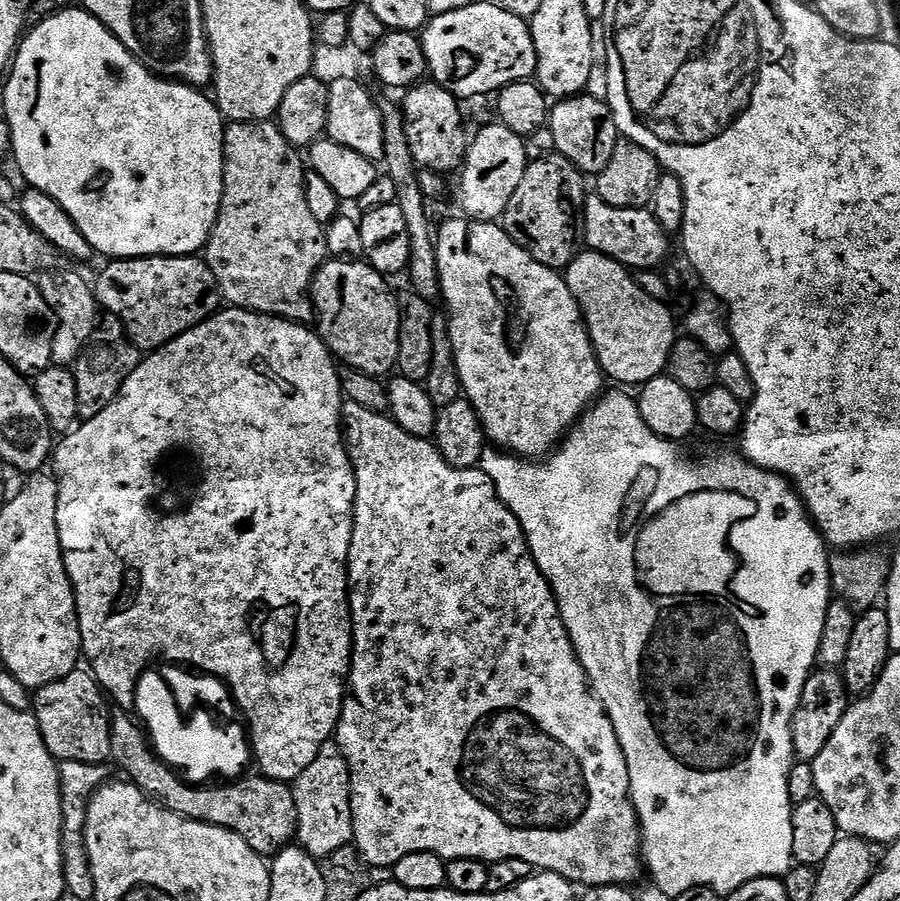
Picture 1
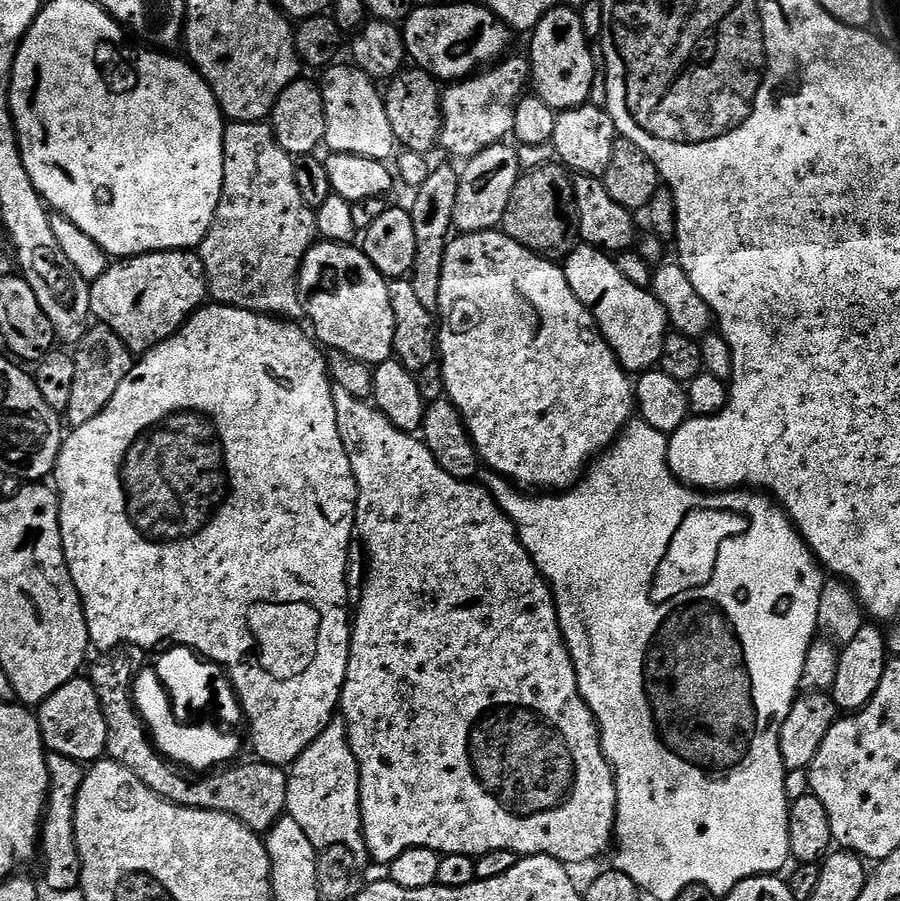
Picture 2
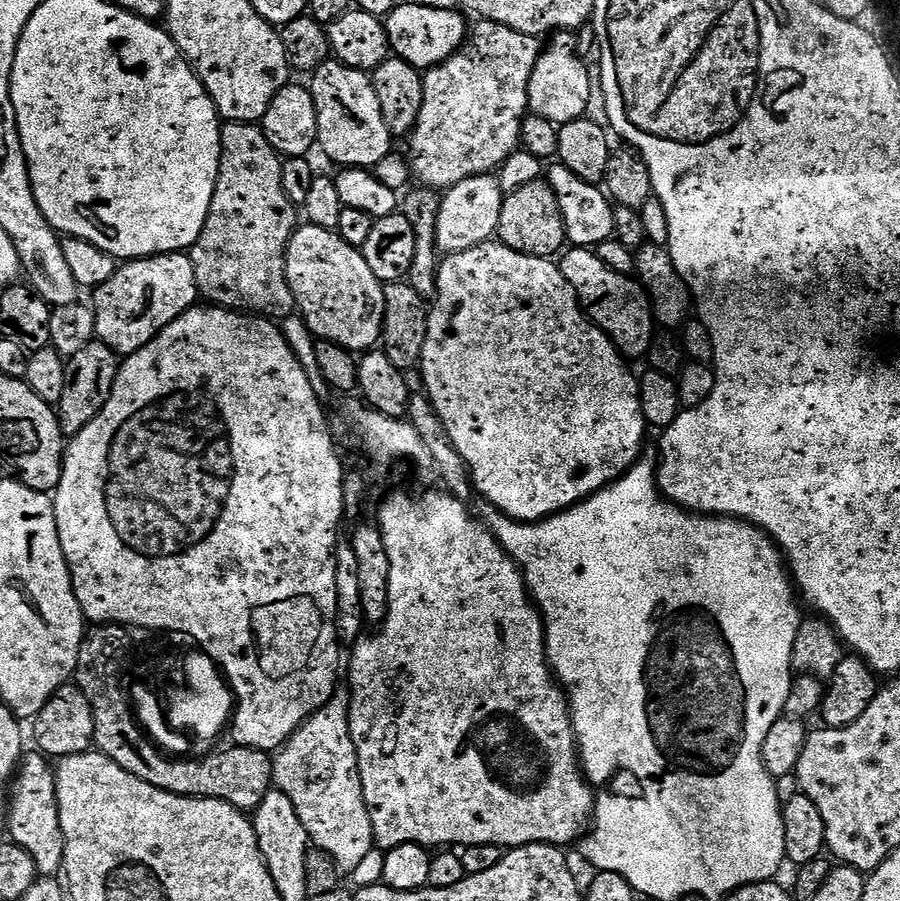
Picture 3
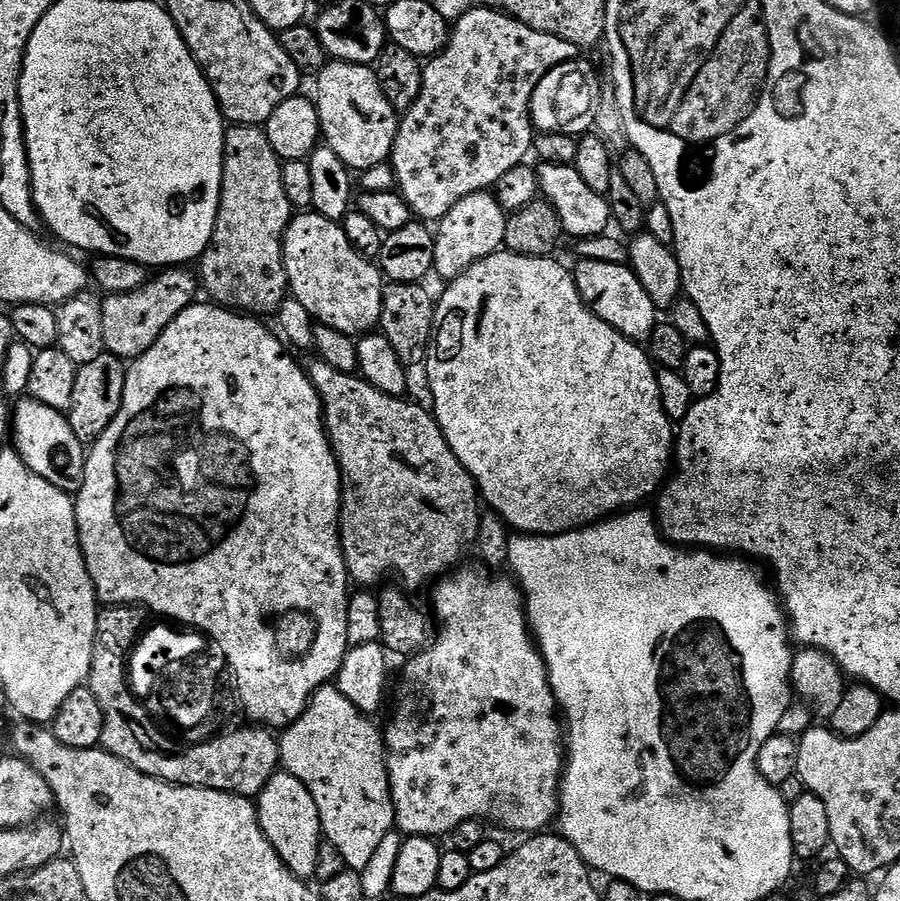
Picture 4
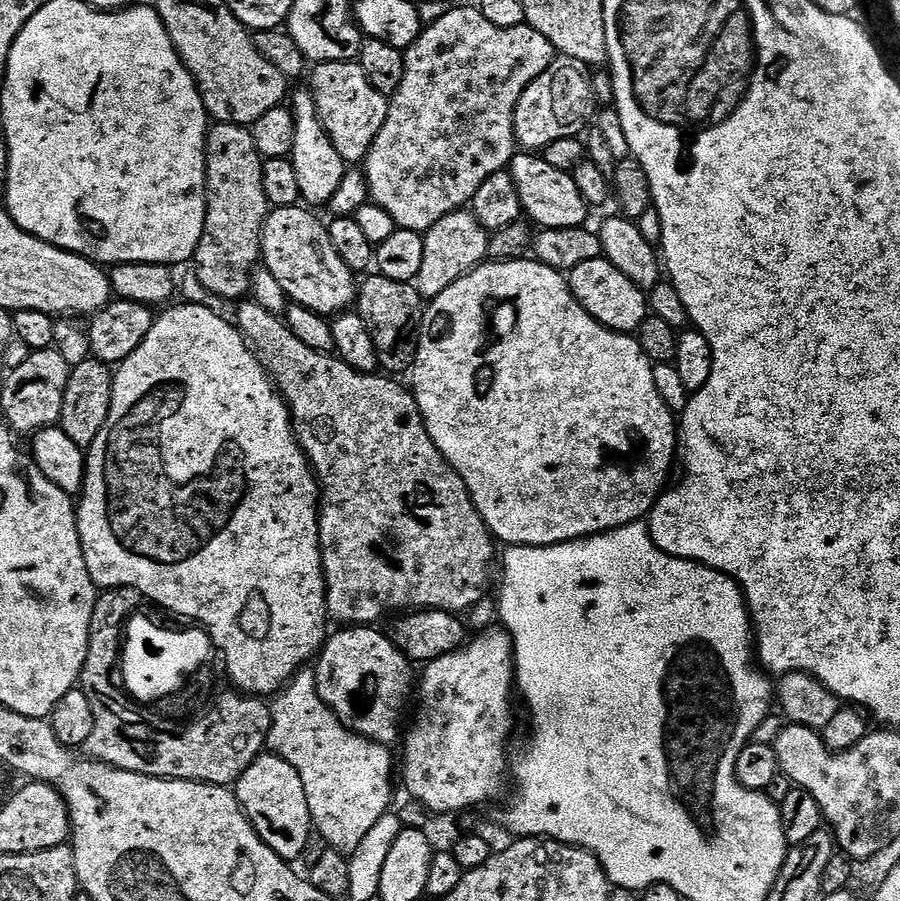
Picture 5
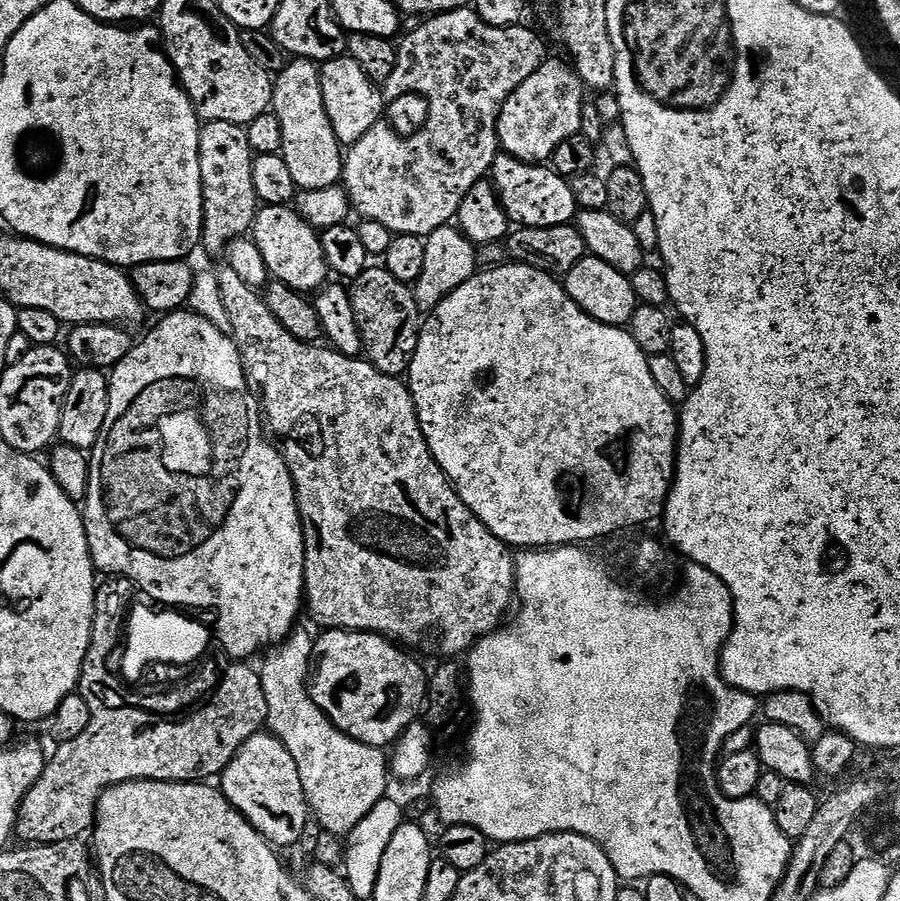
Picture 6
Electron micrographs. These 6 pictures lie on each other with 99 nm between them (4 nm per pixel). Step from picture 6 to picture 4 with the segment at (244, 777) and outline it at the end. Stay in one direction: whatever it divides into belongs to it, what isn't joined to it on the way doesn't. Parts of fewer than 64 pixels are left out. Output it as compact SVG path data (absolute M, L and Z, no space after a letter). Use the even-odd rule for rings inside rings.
M280 770L268 780L268 784L260 791L258 800L260 828L270 846L278 853L280 861L298 879L311 881L311 876L315 874L316 867L320 864L322 833L318 806L314 806L310 790L306 790L306 786L298 782L298 778Z

